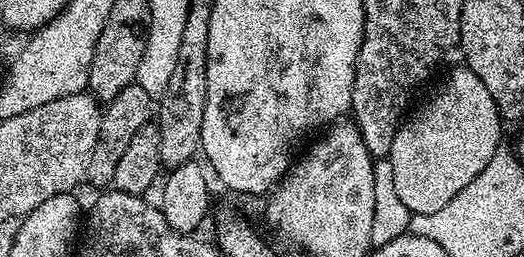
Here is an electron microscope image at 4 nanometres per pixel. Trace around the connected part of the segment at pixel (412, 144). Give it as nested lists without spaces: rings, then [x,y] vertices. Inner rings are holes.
[[[465,65],[455,66],[447,70],[445,75],[446,79],[437,80],[438,88],[419,105],[418,112],[414,116],[411,114],[399,126],[388,156],[392,163],[392,180],[396,185],[397,196],[408,207],[411,215],[427,215],[444,209],[444,205],[448,205],[448,201],[452,201],[452,197],[456,197],[456,193],[460,193],[468,181],[476,178],[503,146],[504,120],[484,81],[480,81],[480,77],[476,77],[476,73],[472,73],[472,69]]]

